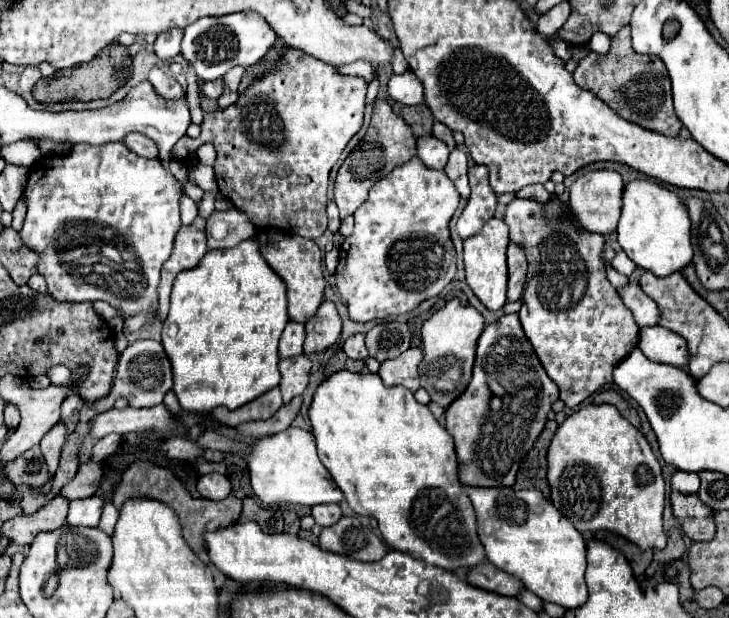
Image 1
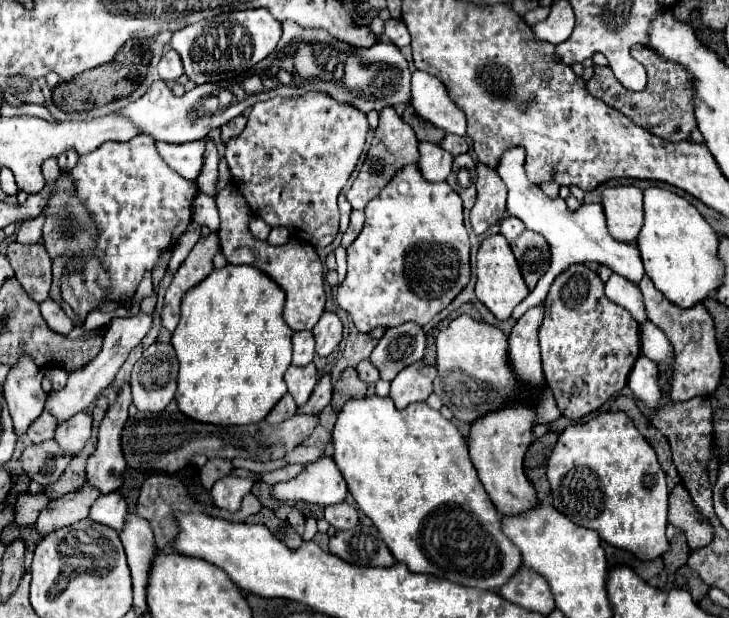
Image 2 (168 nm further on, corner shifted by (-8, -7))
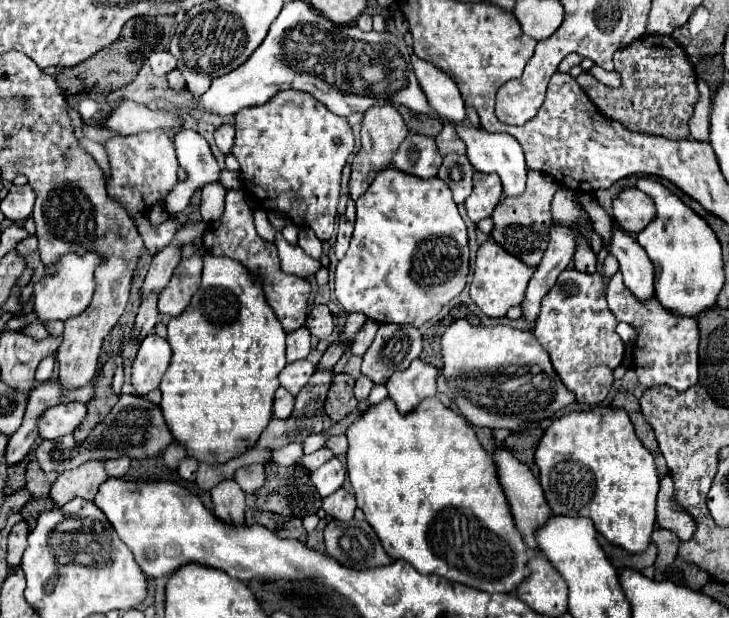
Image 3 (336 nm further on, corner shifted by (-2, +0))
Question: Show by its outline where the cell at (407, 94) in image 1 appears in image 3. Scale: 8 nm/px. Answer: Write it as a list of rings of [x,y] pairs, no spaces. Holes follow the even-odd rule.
[[[417,55],[411,57],[411,63],[417,81],[427,97],[427,103],[435,111],[435,115],[443,121],[463,121],[467,117],[465,105],[453,79],[437,69],[433,63],[419,59]]]

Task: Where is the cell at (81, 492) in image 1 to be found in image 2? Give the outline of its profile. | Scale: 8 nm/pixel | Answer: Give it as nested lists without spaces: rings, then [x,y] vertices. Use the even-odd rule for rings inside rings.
[[[125,380],[119,396],[113,400],[113,404],[109,406],[105,418],[101,420],[97,450],[93,452],[93,456],[87,462],[87,480],[91,484],[95,484],[101,490],[101,494],[109,494],[109,492],[117,490],[123,484],[123,472],[125,472],[127,464],[125,464],[125,458],[123,458],[123,452],[121,452],[119,436],[121,436],[121,430],[123,430],[123,426],[127,422],[127,410],[129,410],[129,406],[131,406],[131,384],[129,384],[129,380]]]

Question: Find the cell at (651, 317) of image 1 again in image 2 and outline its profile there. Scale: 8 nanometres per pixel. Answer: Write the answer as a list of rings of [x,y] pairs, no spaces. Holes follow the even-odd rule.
[[[611,274],[611,278],[605,284],[605,294],[611,302],[627,308],[637,318],[637,322],[641,322],[641,324],[647,322],[645,308],[643,308],[643,296],[641,296],[639,288],[631,282],[627,282],[623,276]]]

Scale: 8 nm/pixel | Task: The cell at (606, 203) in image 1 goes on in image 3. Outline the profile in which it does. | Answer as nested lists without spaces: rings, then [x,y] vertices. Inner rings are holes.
[[[637,187],[623,189],[613,199],[613,219],[627,231],[637,235],[641,229],[647,227],[647,223],[653,219],[655,207],[653,201],[641,193]]]

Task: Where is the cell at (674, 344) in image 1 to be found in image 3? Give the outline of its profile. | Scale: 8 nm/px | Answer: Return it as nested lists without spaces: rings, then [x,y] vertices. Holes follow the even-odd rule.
[[[619,323],[619,325],[617,325],[617,333],[621,335],[621,339],[623,339],[627,345],[635,345],[635,341],[637,341],[637,337],[639,337],[639,331],[637,331],[633,325],[629,325],[629,323]]]

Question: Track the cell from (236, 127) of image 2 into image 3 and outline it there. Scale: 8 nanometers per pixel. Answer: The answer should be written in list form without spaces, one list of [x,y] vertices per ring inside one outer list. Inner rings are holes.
[[[221,125],[215,129],[215,143],[223,155],[229,153],[229,147],[233,145],[233,135],[235,135],[233,125]]]

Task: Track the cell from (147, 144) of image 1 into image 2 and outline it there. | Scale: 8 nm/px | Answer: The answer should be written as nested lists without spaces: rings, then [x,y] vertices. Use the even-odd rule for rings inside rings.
[[[205,140],[185,142],[185,144],[167,144],[157,142],[157,150],[161,152],[163,160],[177,170],[187,180],[197,180],[203,170],[203,156],[205,156]]]

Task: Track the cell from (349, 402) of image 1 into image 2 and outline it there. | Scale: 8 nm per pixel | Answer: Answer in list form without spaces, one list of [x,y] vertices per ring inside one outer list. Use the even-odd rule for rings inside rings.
[[[371,396],[351,400],[337,414],[333,448],[335,464],[339,466],[357,506],[373,520],[391,554],[407,564],[409,570],[435,574],[469,588],[499,590],[523,566],[519,548],[515,548],[503,534],[499,512],[477,478],[477,470],[469,458],[467,440],[451,420],[443,418],[441,412],[429,408],[425,402],[397,410],[391,398]]]

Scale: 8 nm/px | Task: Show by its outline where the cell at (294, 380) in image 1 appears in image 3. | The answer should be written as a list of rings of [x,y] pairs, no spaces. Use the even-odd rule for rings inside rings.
[[[303,359],[303,361],[285,365],[285,369],[279,373],[279,381],[291,395],[297,395],[301,391],[301,387],[305,387],[309,383],[313,373],[315,373],[315,367]]]

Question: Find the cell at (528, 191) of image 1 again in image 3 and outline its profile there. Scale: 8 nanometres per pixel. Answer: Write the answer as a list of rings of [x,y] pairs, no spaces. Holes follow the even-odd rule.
[[[529,170],[527,189],[521,199],[505,199],[501,201],[493,211],[493,223],[495,229],[491,237],[511,255],[519,257],[529,267],[537,267],[543,251],[549,243],[549,227],[551,227],[551,203],[558,184],[553,177],[547,173],[536,170]]]

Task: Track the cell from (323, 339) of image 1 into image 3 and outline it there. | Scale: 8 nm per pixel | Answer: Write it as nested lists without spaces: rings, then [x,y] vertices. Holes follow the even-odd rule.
[[[315,305],[307,317],[307,329],[315,339],[327,339],[335,327],[333,315],[327,305]]]

